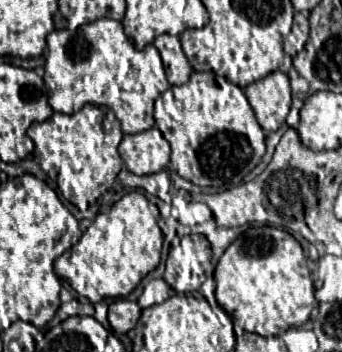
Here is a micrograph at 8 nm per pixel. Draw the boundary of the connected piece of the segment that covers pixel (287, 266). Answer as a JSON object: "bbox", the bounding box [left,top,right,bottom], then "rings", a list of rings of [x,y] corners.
{"bbox":[214,226,318,336],"rings":[[[260,226],[260,228],[248,228],[244,234],[240,234],[218,260],[214,280],[216,280],[218,304],[232,316],[232,320],[236,320],[240,328],[244,328],[246,332],[260,334],[260,336],[280,336],[288,328],[302,326],[310,318],[310,312],[318,306],[314,298],[312,272],[308,268],[304,250],[282,228]]]}

